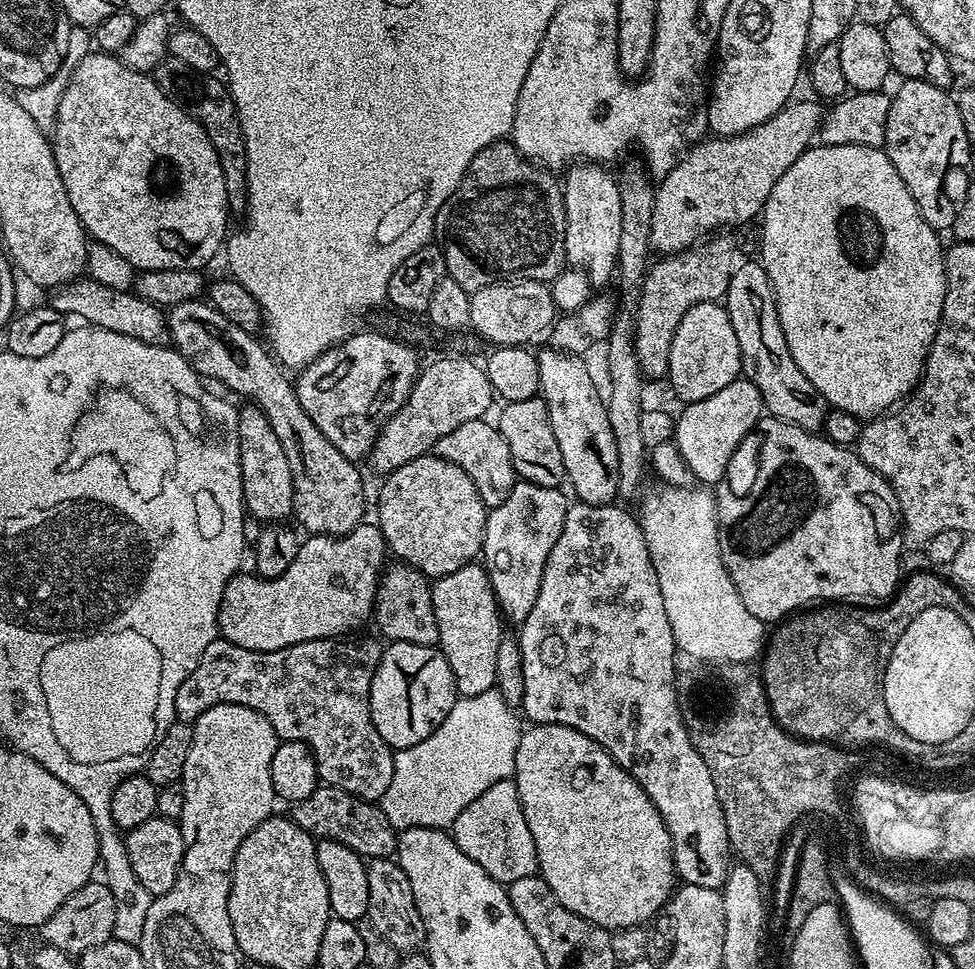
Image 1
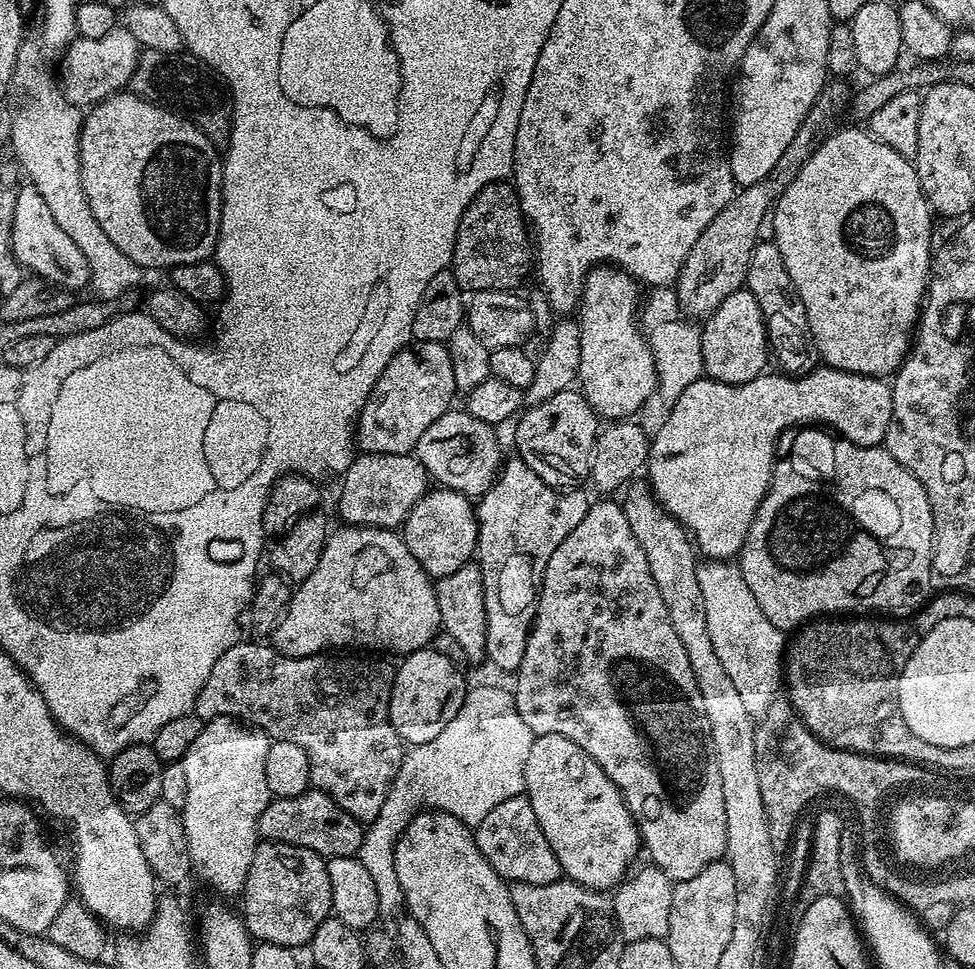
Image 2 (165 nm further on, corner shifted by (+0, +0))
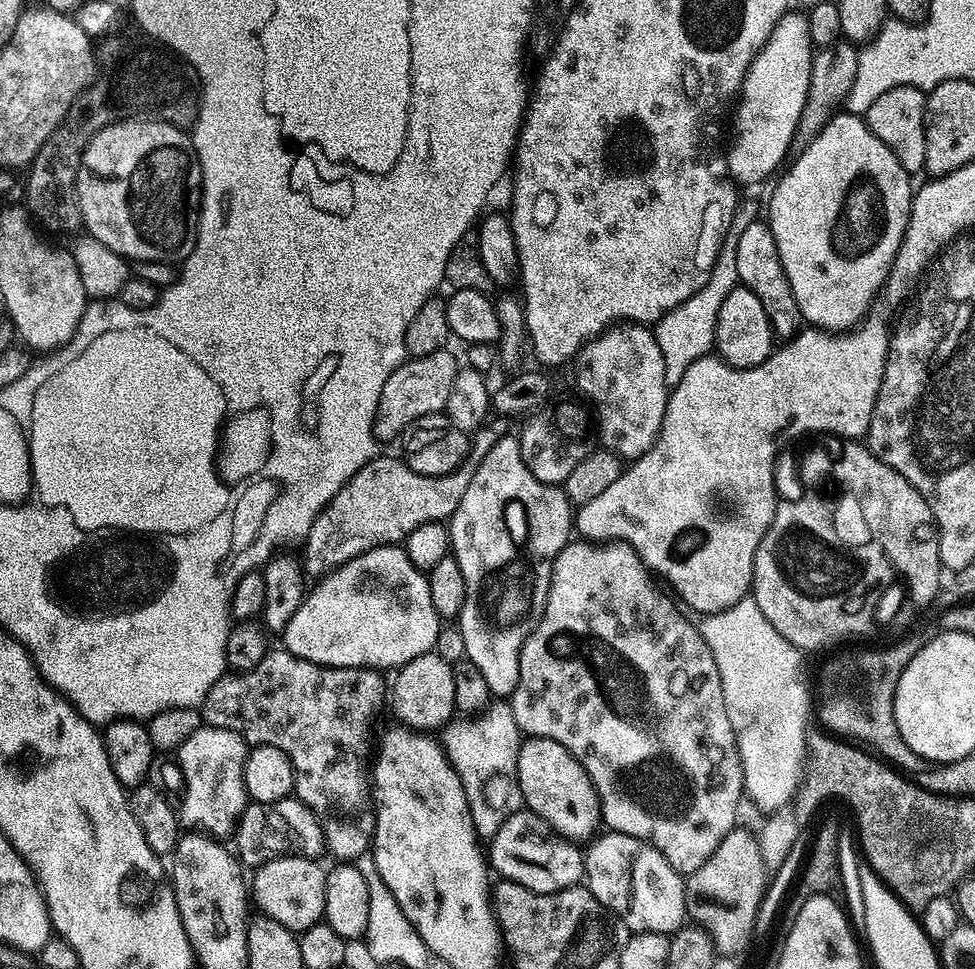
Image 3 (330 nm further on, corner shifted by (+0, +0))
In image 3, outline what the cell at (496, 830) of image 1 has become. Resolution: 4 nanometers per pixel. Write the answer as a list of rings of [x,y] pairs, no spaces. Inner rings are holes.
[[[527,810],[511,812],[498,826],[498,830],[490,838],[489,846],[486,848],[486,856],[491,867],[500,871],[499,875],[506,880],[513,880],[522,886],[526,886],[535,892],[557,892],[563,888],[570,888],[579,885],[584,880],[584,858],[579,848],[573,841],[555,832],[538,814]]]

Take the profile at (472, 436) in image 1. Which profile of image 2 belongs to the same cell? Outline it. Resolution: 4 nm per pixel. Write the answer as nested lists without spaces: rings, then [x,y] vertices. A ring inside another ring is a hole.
[[[449,410],[442,414],[418,438],[414,456],[419,460],[427,475],[437,485],[453,488],[455,492],[469,498],[479,498],[496,483],[496,473],[502,467],[500,440],[493,425],[474,418],[466,410]]]

